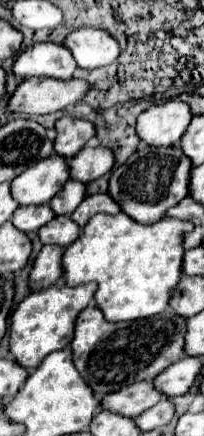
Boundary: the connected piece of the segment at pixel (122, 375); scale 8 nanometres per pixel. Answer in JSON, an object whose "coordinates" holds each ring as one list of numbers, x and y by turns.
{"coordinates":[[87,306,75,320,71,352,77,372,89,384,93,394,101,398,133,382,153,380,153,376,183,356,183,344,185,318,177,316,171,308,151,318,113,324,101,316,97,306]]}

